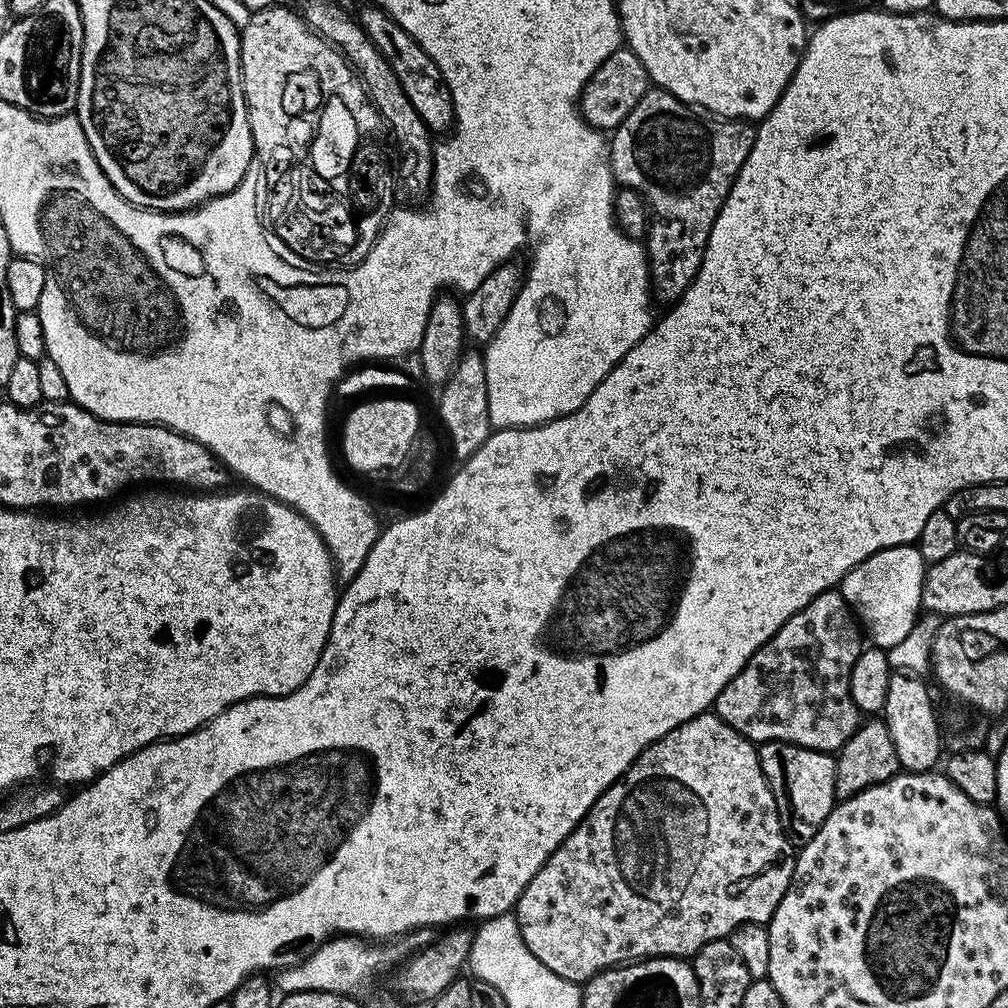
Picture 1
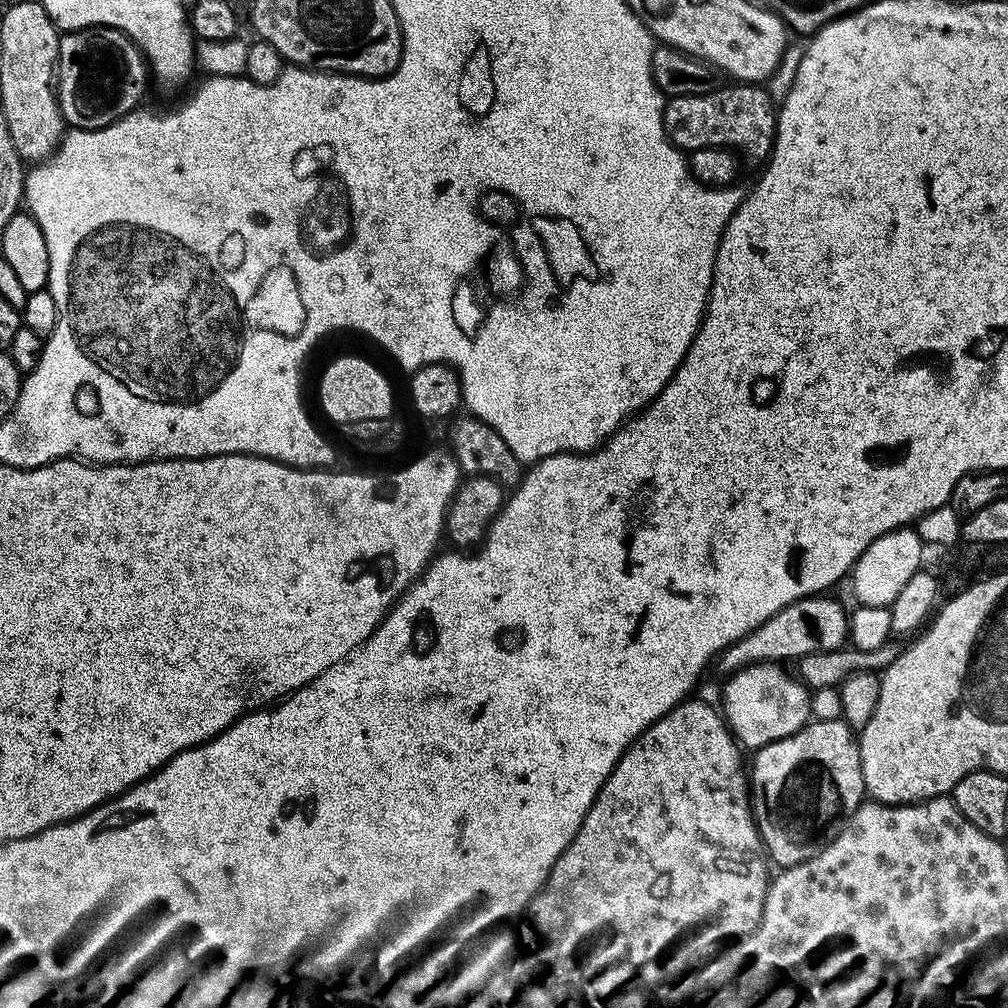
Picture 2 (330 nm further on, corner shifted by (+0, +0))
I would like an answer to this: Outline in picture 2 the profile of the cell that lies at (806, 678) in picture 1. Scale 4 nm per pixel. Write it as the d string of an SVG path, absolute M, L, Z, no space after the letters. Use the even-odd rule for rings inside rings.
M770 660L746 666L725 679L728 681L724 684L724 708L722 707L724 722L728 725L729 732L745 749L765 748L770 742L778 742L809 723L812 716L812 692L802 683L799 675L792 673L791 676L784 668L787 667L783 663Z

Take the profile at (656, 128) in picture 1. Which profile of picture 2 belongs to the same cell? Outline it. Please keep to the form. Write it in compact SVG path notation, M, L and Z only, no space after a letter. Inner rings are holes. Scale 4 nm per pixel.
M732 82L729 85L729 88L718 86L706 94L671 97L664 106L664 129L681 150L730 148L742 157L745 165L763 165L776 141L778 104L772 100L767 87L759 83Z

